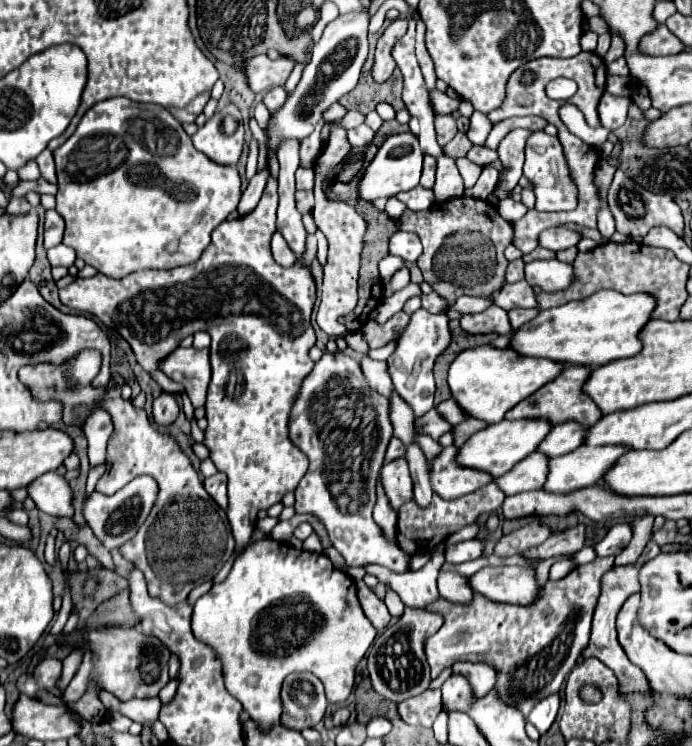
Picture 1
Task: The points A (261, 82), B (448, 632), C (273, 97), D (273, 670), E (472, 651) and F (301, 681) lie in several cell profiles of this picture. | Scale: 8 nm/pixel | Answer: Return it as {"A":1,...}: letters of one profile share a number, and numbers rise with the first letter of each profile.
{"A":1,"B":2,"C":3,"D":4,"E":2,"F":5}

